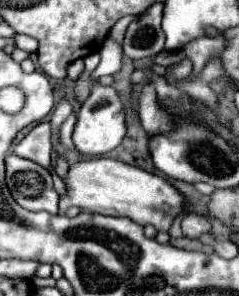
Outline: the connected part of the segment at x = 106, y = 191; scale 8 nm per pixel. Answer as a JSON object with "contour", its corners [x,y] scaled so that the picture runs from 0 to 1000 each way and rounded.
{"contour":[[[402,530],[326,544],[285,564],[268,598],[276,659],[251,672],[247,723],[268,726],[285,699],[318,693],[368,720],[536,733],[586,760],[644,760],[661,780],[703,780],[720,740],[762,713],[770,666],[678,598],[628,591],[619,578],[510,551],[460,530]]]}

